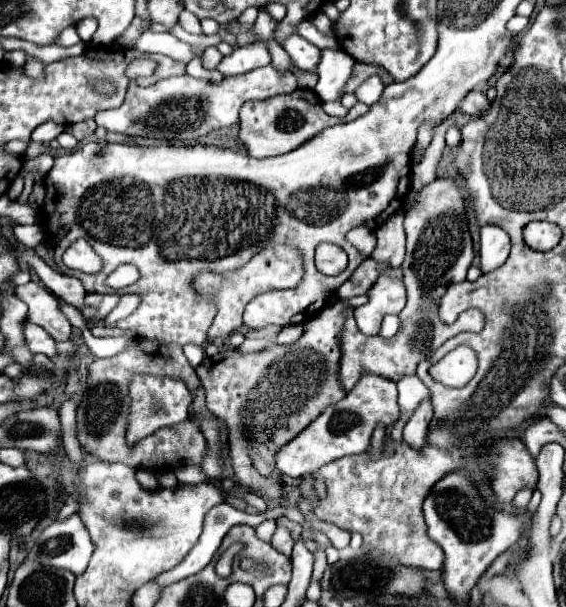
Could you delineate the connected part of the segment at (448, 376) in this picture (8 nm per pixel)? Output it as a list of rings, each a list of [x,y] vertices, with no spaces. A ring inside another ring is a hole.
[[[457,347],[449,355],[445,355],[439,363],[435,363],[429,373],[435,381],[449,387],[467,385],[477,371],[477,355],[469,347]]]

